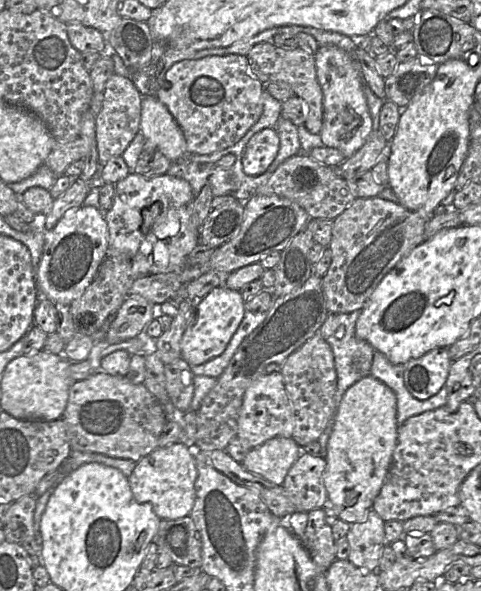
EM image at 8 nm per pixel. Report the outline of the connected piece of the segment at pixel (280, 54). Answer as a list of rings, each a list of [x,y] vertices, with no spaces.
[[[270,43],[255,44],[246,55],[250,73],[260,82],[284,82],[290,86],[294,95],[302,98],[308,105],[304,126],[312,134],[319,134],[323,125],[323,93],[316,76],[314,55],[301,48],[284,49]]]

